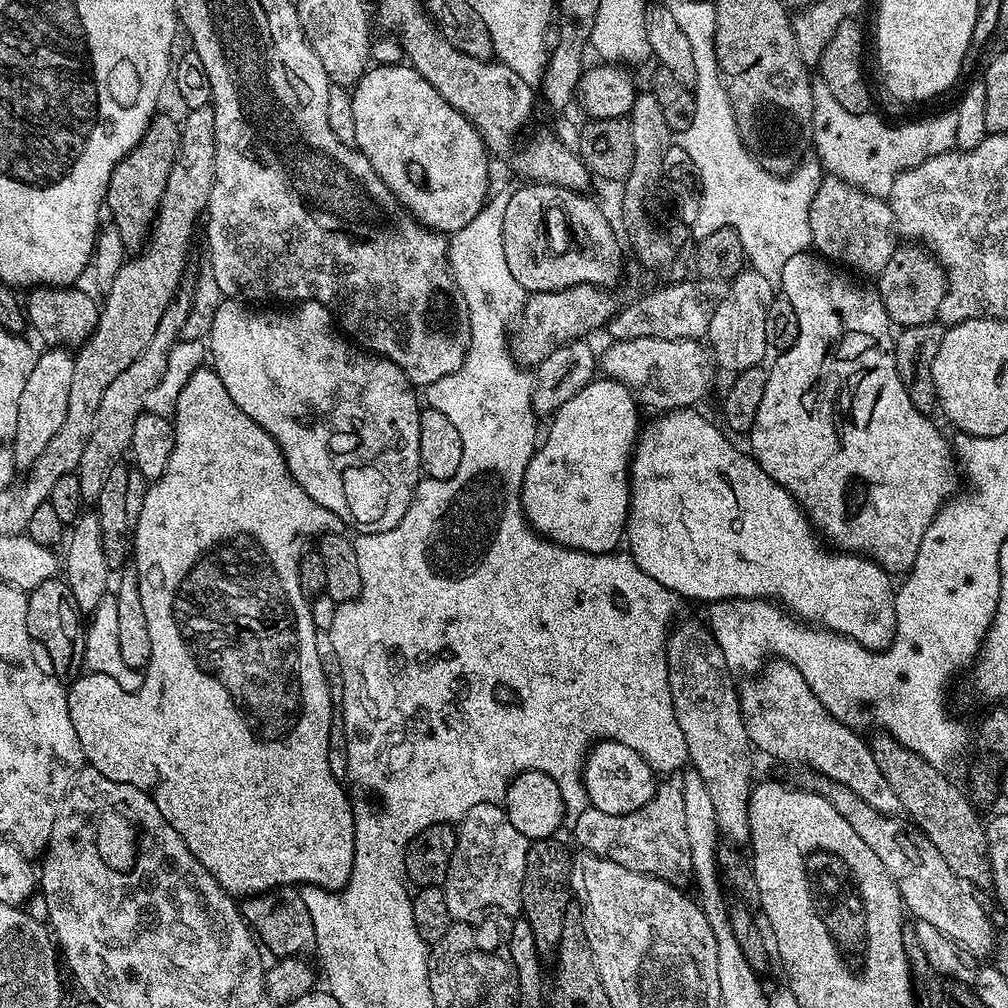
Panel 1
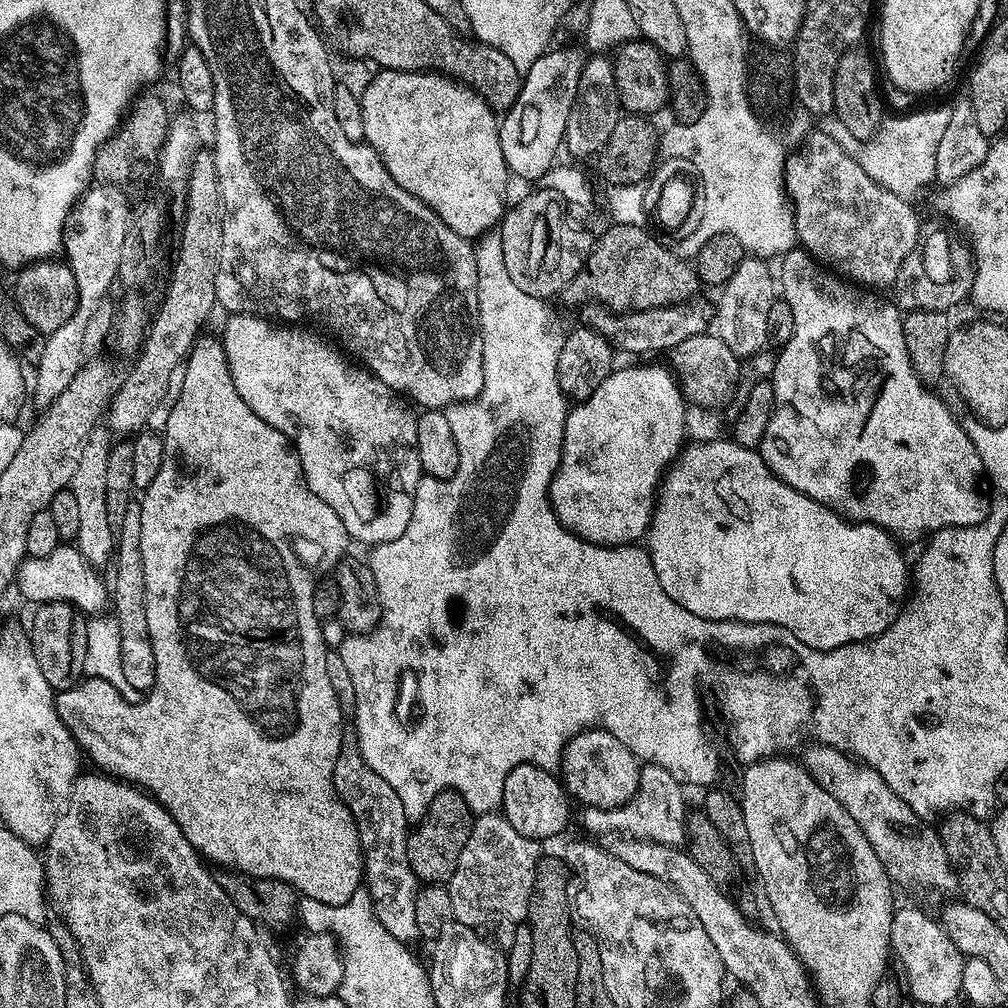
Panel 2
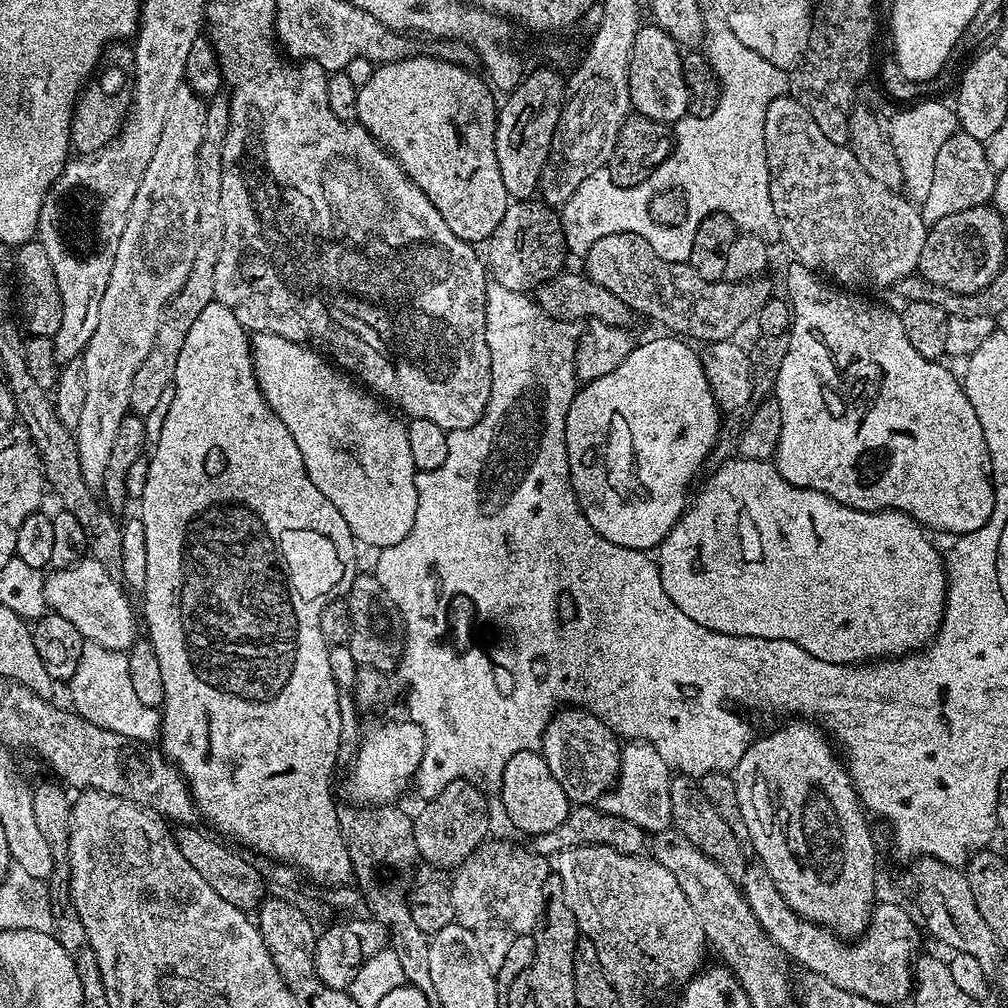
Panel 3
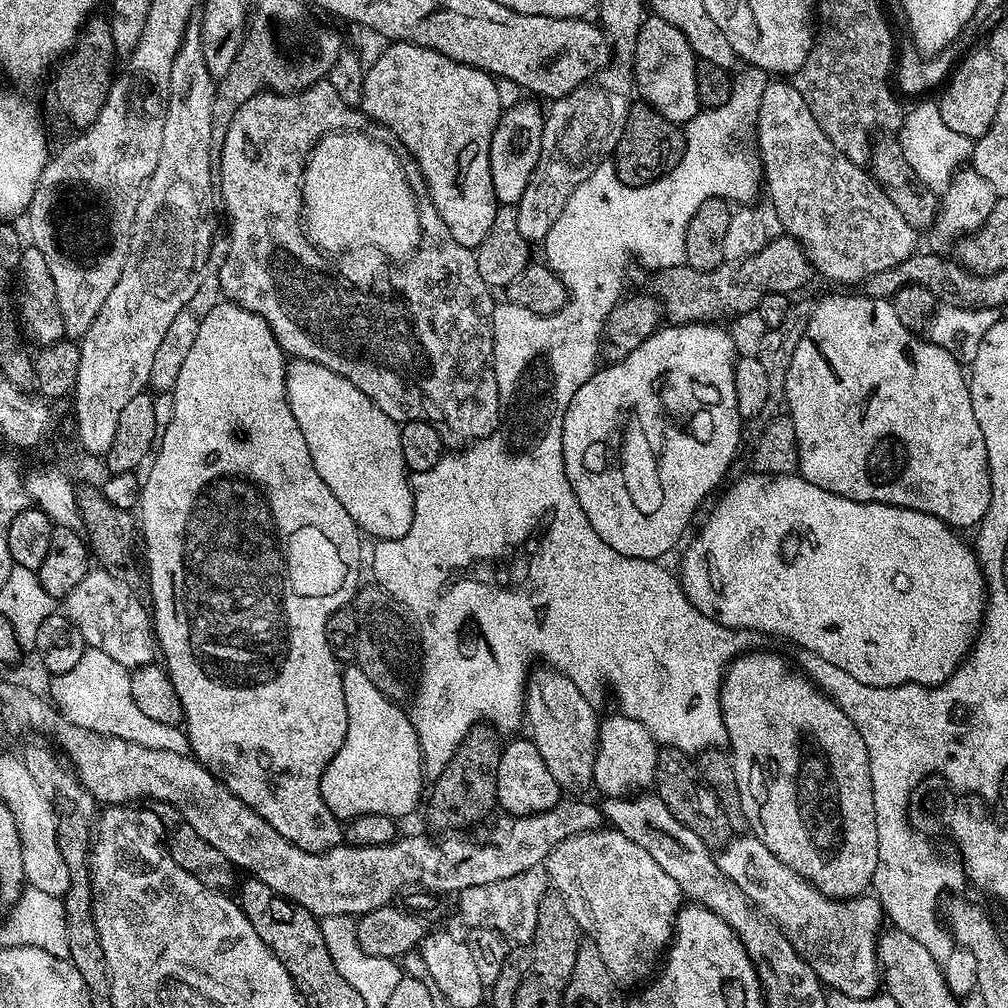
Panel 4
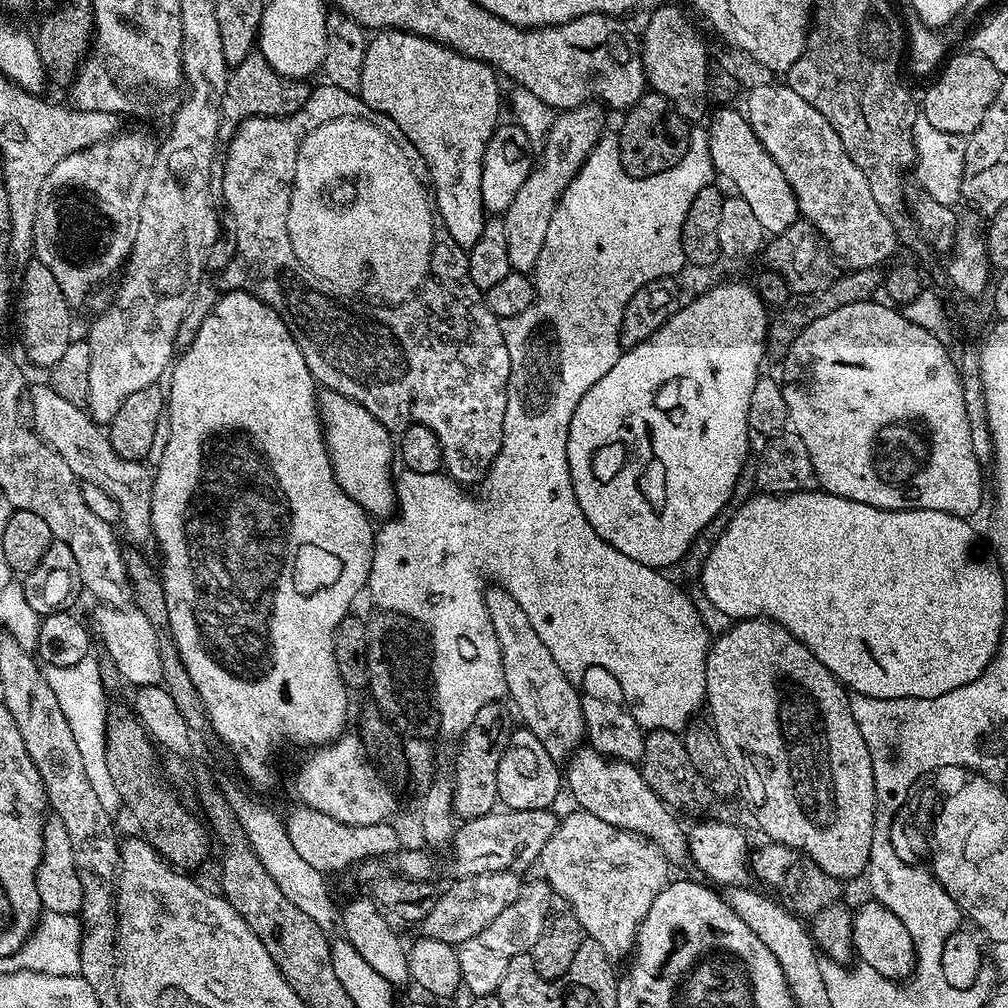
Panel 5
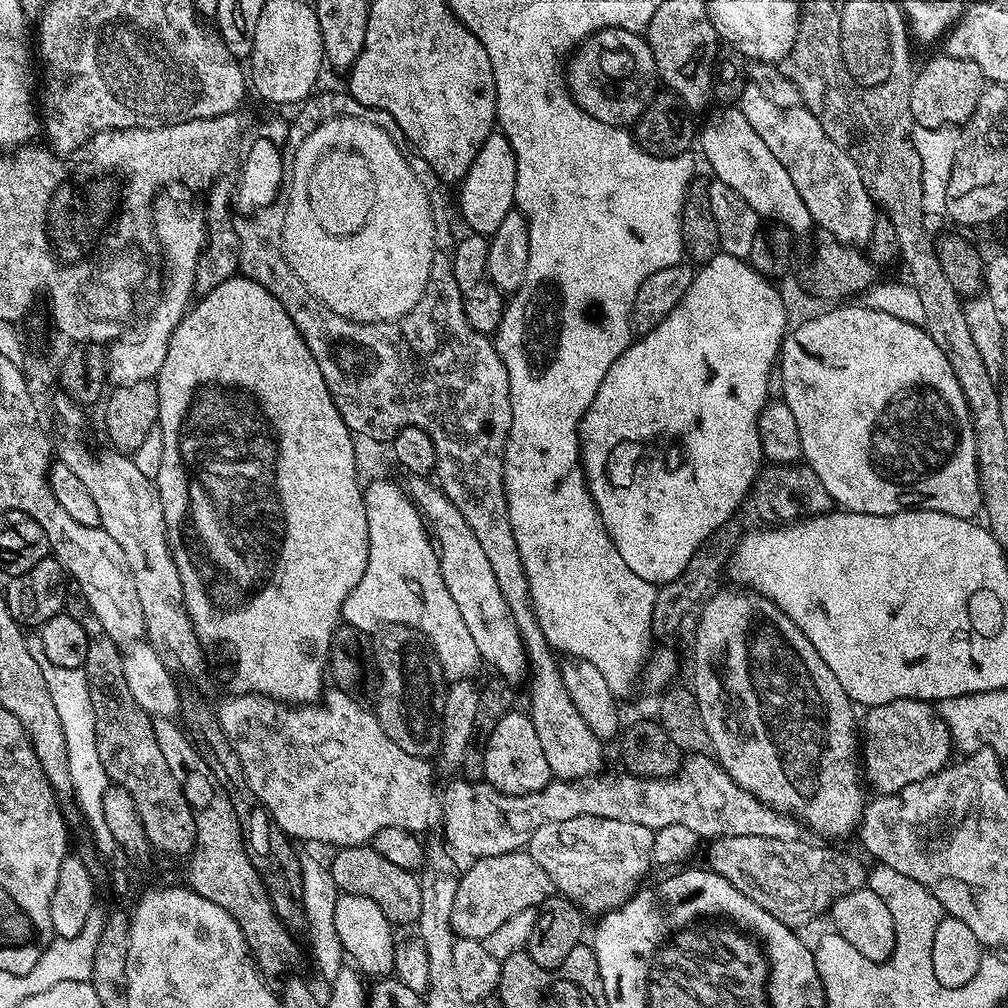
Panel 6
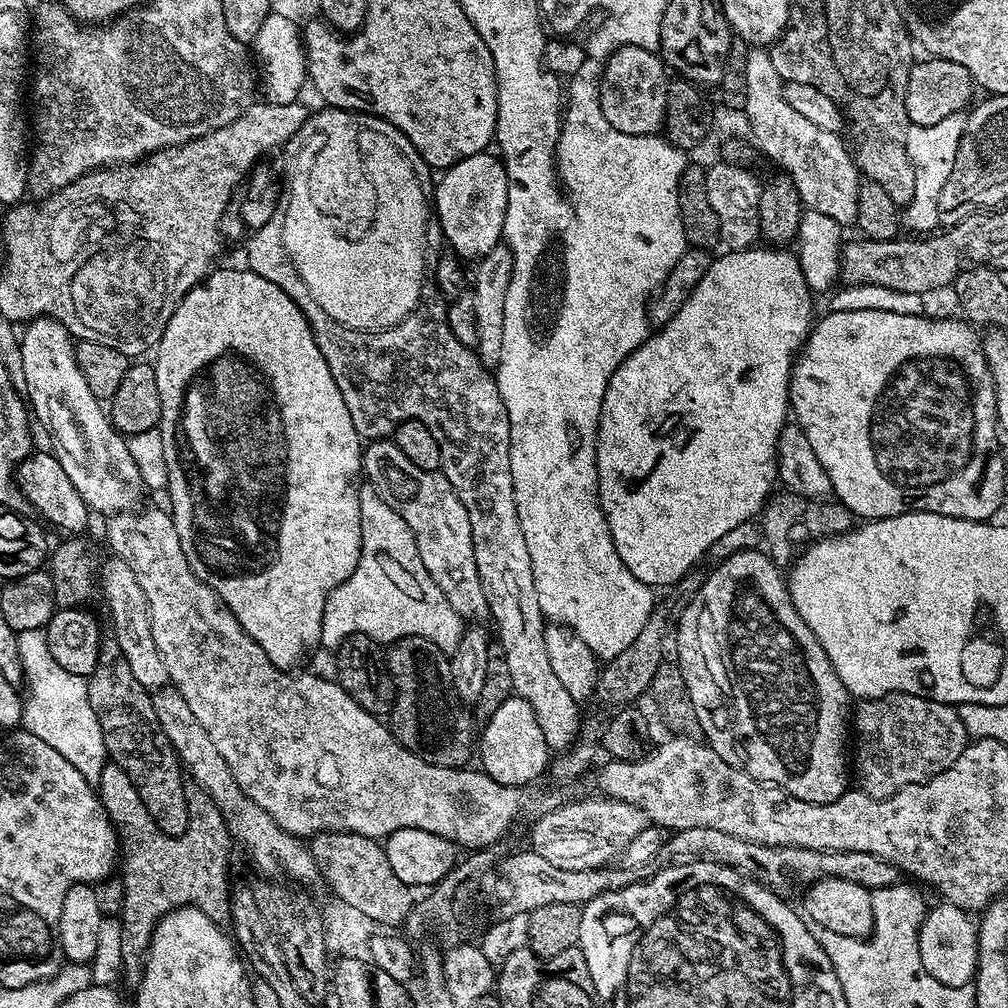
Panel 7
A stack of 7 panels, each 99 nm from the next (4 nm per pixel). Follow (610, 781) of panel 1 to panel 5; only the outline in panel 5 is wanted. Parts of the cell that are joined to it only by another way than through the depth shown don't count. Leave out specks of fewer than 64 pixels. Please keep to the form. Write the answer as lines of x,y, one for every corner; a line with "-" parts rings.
499,586
485,591
485,606
489,612
492,630
497,636
498,650
501,651
502,672
505,675
507,695
512,698
511,707
520,711
523,727
536,735
538,742
546,746
546,754
558,762
568,757
585,743
582,696
576,693
573,681
564,669
554,662
554,654
546,650
546,642
538,638
526,610
514,602
511,594

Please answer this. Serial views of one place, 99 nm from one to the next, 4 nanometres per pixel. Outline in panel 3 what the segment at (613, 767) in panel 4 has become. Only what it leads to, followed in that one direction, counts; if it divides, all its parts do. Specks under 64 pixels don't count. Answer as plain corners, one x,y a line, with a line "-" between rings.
633,740
625,743
620,750
620,775
608,791
595,797
595,807
606,814
614,814
618,818
626,818
626,822
634,822
645,833
663,833
672,823
670,814
670,786
673,773
667,762
644,740

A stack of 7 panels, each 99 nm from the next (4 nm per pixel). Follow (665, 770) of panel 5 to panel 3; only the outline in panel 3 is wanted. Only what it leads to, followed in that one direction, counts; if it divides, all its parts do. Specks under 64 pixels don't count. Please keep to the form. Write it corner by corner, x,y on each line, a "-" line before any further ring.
673,775
670,786
670,814
672,815
671,827
681,832
702,854
706,854
718,864
734,881
740,882
744,878
746,859
741,837
730,830
730,826
718,815
718,810
710,806
706,794
702,794
699,783
693,777

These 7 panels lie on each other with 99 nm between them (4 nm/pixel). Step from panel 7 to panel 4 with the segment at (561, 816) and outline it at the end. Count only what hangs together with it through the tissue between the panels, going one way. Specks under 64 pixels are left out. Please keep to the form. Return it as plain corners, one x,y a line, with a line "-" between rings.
601,826
594,832
583,832
574,838
566,838
566,842
558,842
548,856
546,871
551,887
563,896
581,933
598,946
602,962
606,962
606,970
610,970
617,984
639,985
657,971
658,961
672,939
676,914
682,907
682,893
678,882
674,882
674,878
670,878
670,874
642,850
642,846
630,842
626,834

